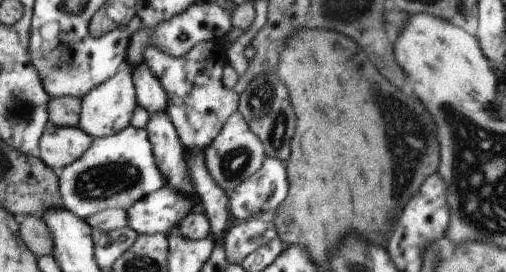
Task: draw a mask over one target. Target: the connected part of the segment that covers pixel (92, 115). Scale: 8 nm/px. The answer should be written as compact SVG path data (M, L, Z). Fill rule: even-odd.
M128 61L120 63L120 69L114 73L114 77L110 77L108 81L104 81L102 85L98 85L90 93L86 93L80 101L82 101L82 107L80 107L78 129L82 129L92 139L110 137L110 135L116 135L118 131L126 129L130 125L130 117L134 113L134 107L138 105L134 83L132 83L130 63Z

